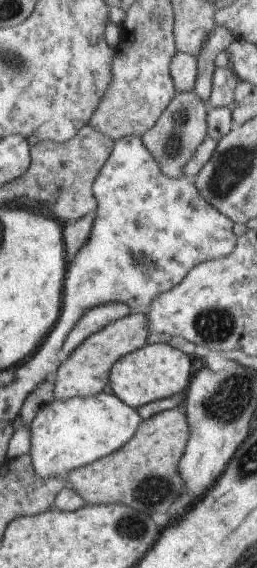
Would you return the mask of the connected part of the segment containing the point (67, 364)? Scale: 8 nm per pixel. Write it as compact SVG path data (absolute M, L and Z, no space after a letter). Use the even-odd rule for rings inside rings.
M133 311L129 317L119 319L111 325L107 325L103 331L89 337L83 345L79 345L77 351L73 351L67 359L63 359L59 371L51 379L55 383L53 387L53 401L69 401L77 397L97 397L101 391L111 383L113 367L127 355L139 351L145 347L145 341L151 333L147 327L147 315L145 311L137 313Z

